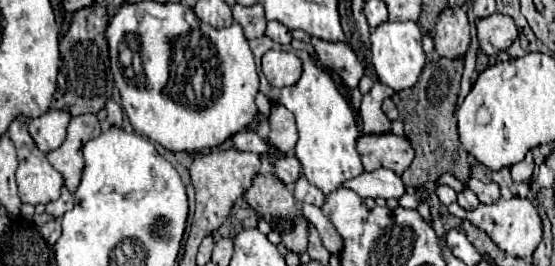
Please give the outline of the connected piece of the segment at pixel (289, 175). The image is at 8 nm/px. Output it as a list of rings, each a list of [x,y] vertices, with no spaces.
[[[288,154],[288,156],[282,156],[276,160],[276,166],[274,166],[274,174],[284,182],[284,184],[294,184],[300,174],[302,174],[302,168],[300,168],[300,162],[296,160],[296,156]]]

